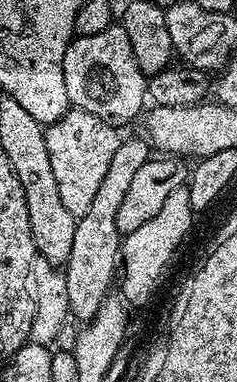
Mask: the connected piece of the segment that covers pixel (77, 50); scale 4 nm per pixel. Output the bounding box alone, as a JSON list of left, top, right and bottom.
[64,23,148,127]

